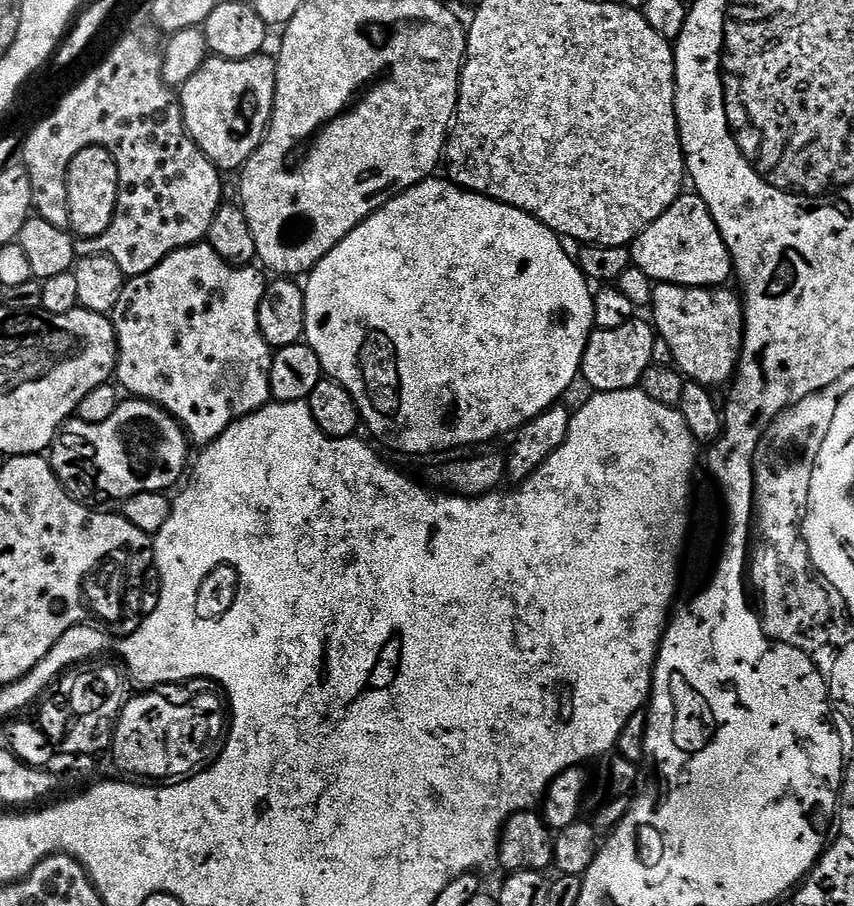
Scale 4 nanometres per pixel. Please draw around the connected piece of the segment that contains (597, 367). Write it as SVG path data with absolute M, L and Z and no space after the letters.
M633 318L618 330L596 330L588 340L584 357L580 363L582 380L592 387L593 393L617 392L639 385L642 374L652 367L654 342L658 339L653 325L647 319Z

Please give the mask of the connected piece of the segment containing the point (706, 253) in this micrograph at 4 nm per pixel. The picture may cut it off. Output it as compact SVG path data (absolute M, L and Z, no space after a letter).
M681 194L678 199L673 202L671 206L668 207L663 214L659 216L654 223L652 223L652 225L650 225L649 228L647 228L647 230L640 233L640 235L632 241L630 251L632 254L632 264L644 271L654 282L659 282L661 284L680 284L683 288L718 288L727 285L729 283L727 280L729 279L731 281L734 276L732 259L728 253L726 242L722 242L722 234L714 222L714 218L710 214L710 210L706 206L706 202L702 202L702 198L695 194L689 194L689 196L688 194Z

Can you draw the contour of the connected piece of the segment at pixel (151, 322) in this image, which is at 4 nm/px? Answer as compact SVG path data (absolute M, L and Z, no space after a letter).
M207 242L191 244L190 247L178 250L174 254L167 256L166 259L162 262L158 262L158 266L154 266L154 270L150 270L141 276L131 277L131 279L125 283L122 294L118 298L118 302L114 307L112 307L110 319L112 321L112 325L114 326L114 330L116 331L116 371L114 373L115 383L119 385L119 387L123 389L125 393L128 391L127 395L129 397L135 398L137 400L149 400L152 404L157 404L158 407L165 408L165 410L167 410L169 414L171 414L173 418L176 419L176 421L178 421L180 427L184 429L185 436L188 437L189 441L191 441L193 445L200 444L199 446L207 446L211 444L212 441L218 439L219 436L222 435L235 420L241 420L242 417L249 416L251 412L257 412L258 409L269 403L272 394L272 391L270 390L270 366L272 365L273 349L269 348L268 343L266 342L266 338L262 338L262 330L258 326L258 310L260 309L262 298L264 297L266 280L263 280L263 278L260 277L254 269L255 267L252 266L236 267L232 264L227 264L227 262L224 261L223 258L221 258Z

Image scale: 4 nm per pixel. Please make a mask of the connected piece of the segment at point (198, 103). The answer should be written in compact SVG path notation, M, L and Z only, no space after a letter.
M261 54L245 60L209 58L198 74L179 89L184 129L217 168L243 169L264 140L272 118L275 93L276 61L271 55Z

